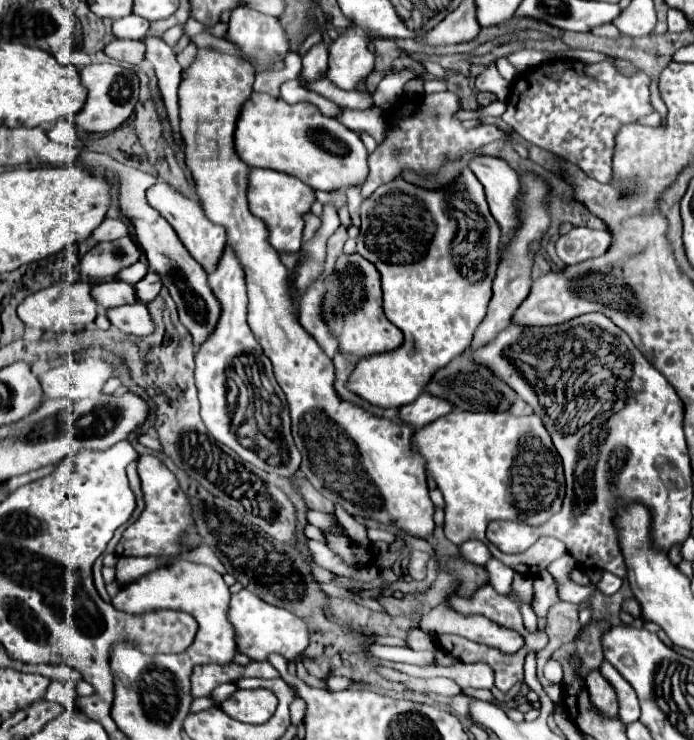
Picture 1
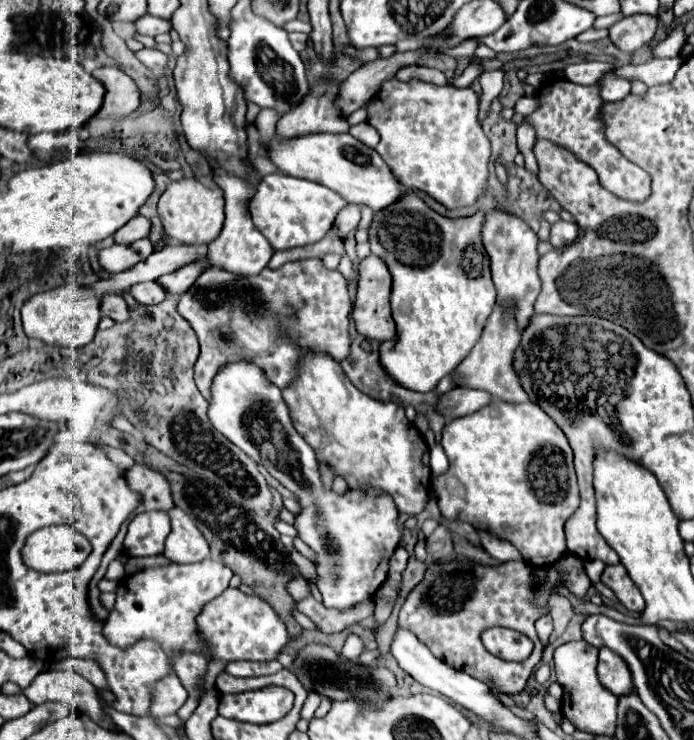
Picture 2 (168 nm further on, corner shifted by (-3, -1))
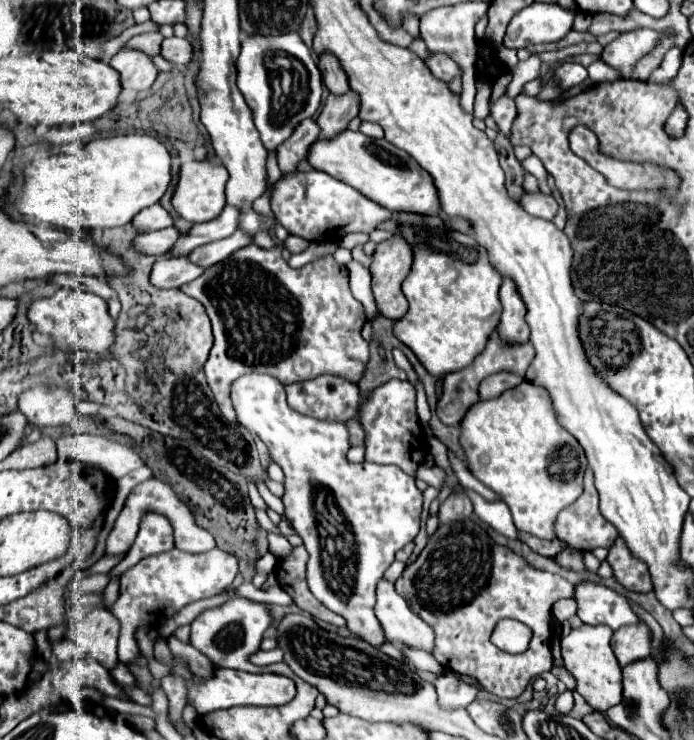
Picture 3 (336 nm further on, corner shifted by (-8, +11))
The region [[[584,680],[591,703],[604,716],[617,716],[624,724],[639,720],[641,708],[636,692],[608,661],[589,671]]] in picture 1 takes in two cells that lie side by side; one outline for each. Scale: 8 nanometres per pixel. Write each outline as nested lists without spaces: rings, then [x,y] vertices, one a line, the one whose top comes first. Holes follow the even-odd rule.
[[[606,660],[602,662],[599,669],[602,676],[612,684],[612,687],[616,691],[619,702],[619,713],[617,717],[620,718],[620,721],[627,724],[639,720],[641,708],[632,685],[629,685],[622,675],[616,671],[616,668]]]
[[[593,668],[584,677],[585,685],[594,707],[599,708],[604,716],[618,716],[619,702],[612,684],[602,676],[599,668]]]

